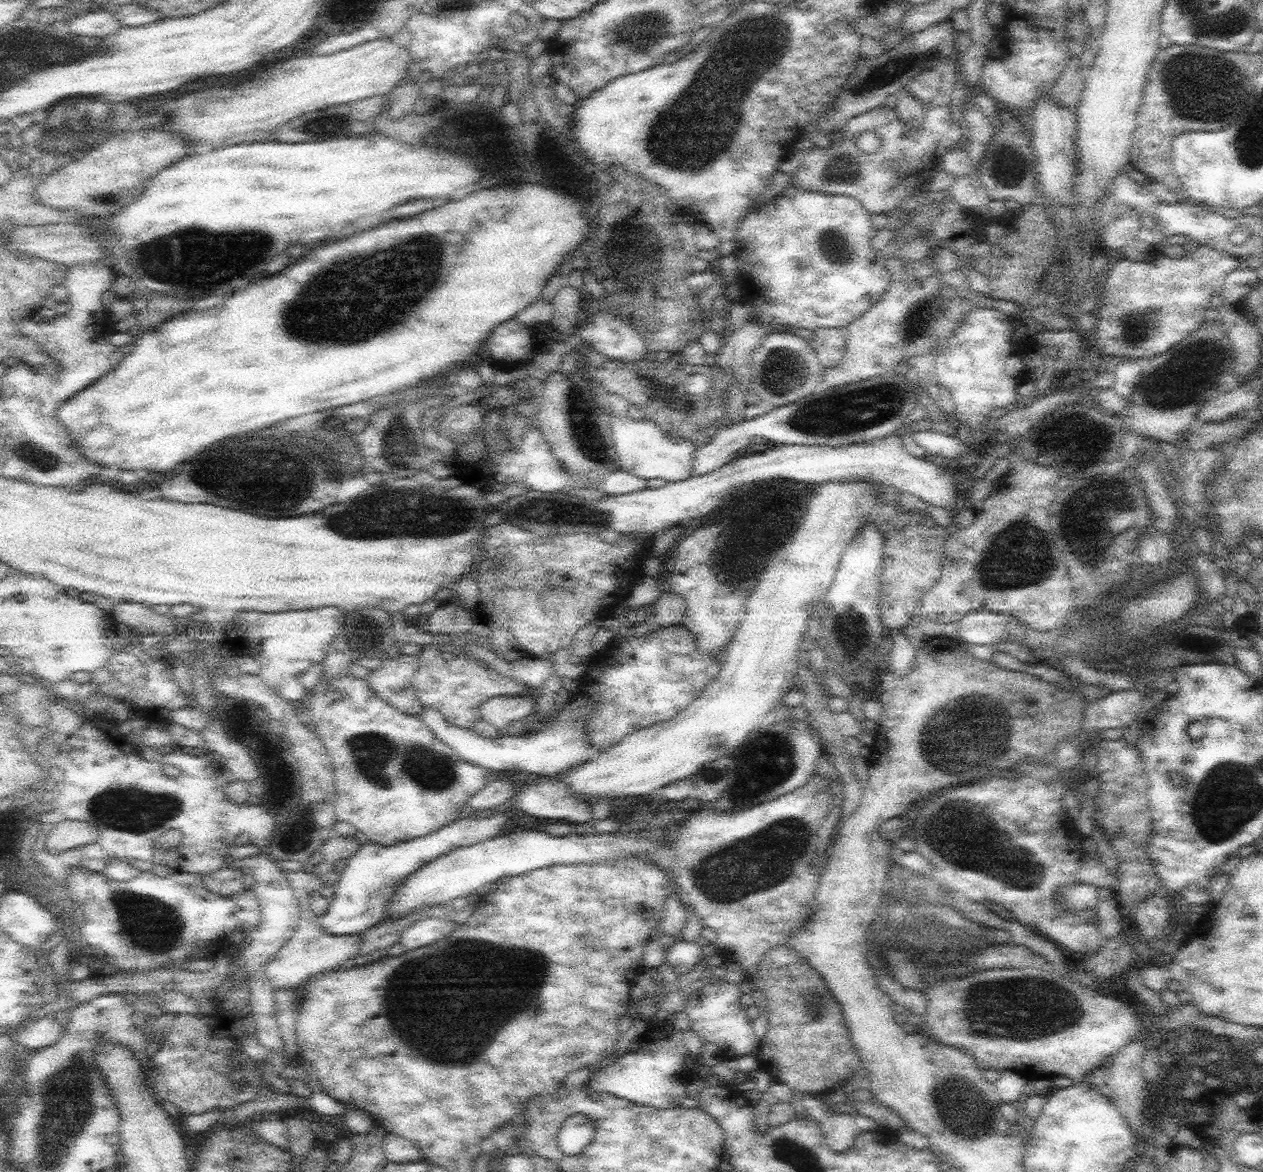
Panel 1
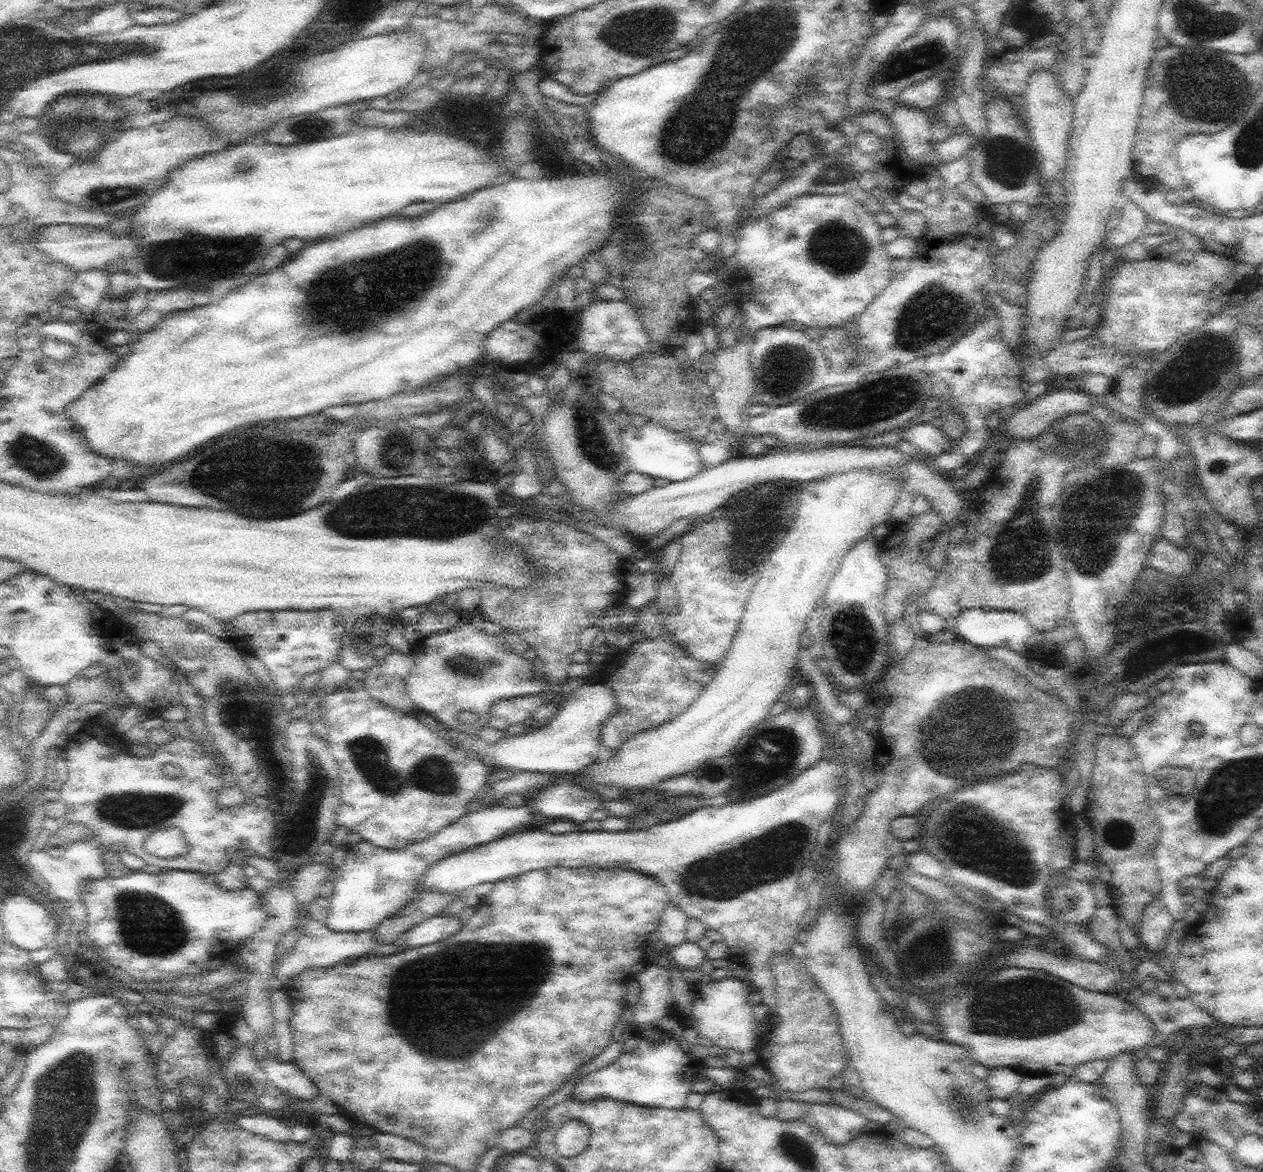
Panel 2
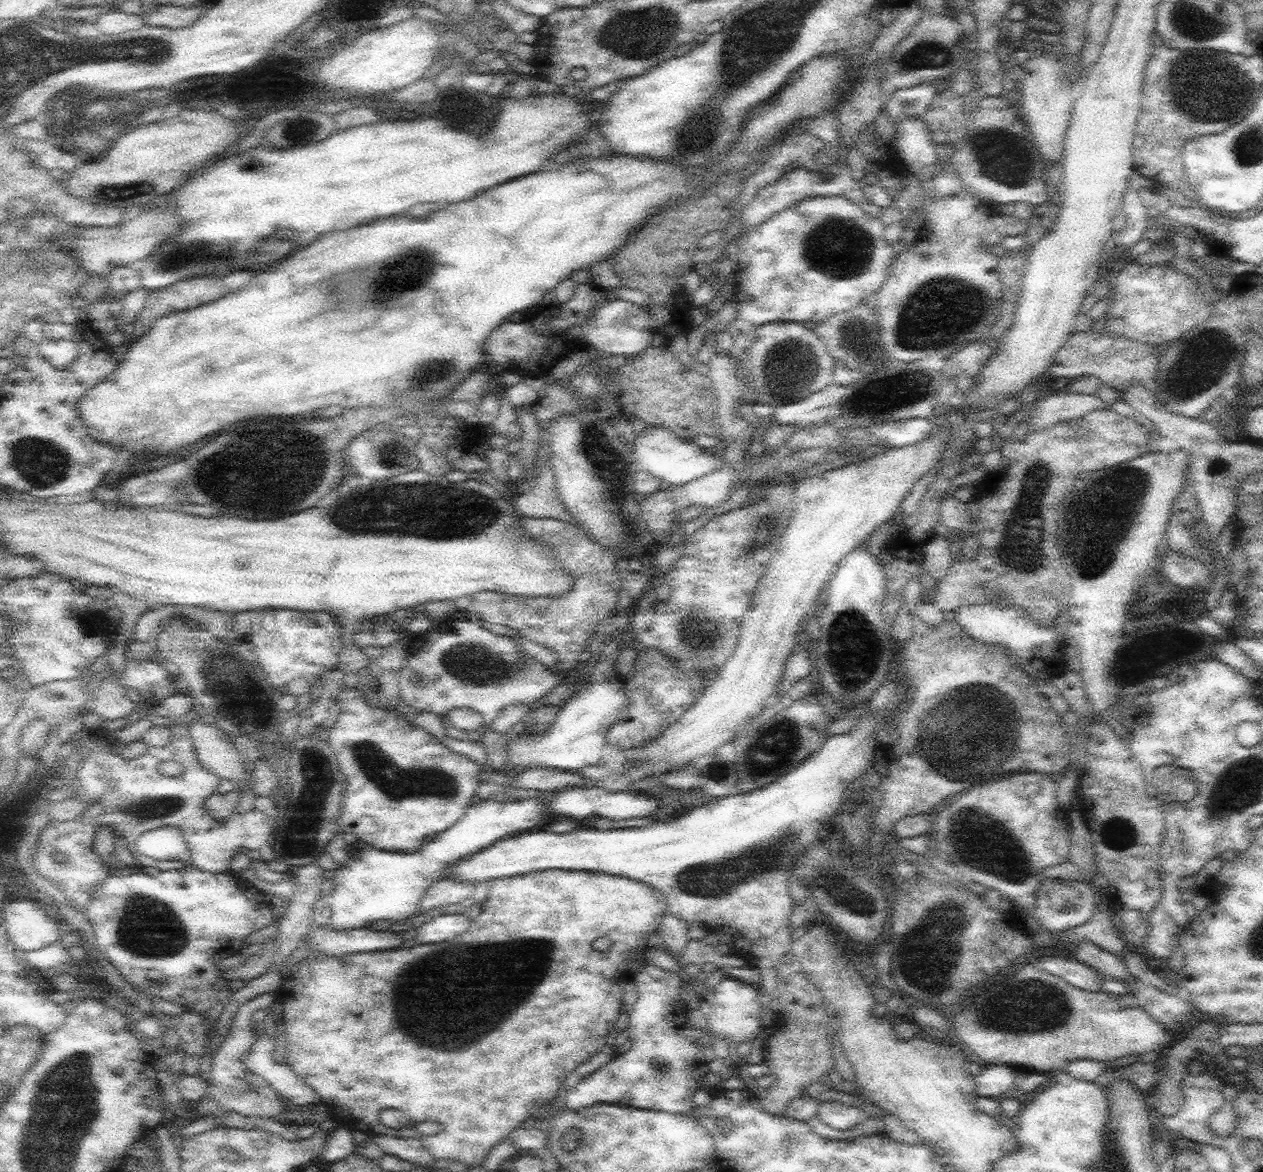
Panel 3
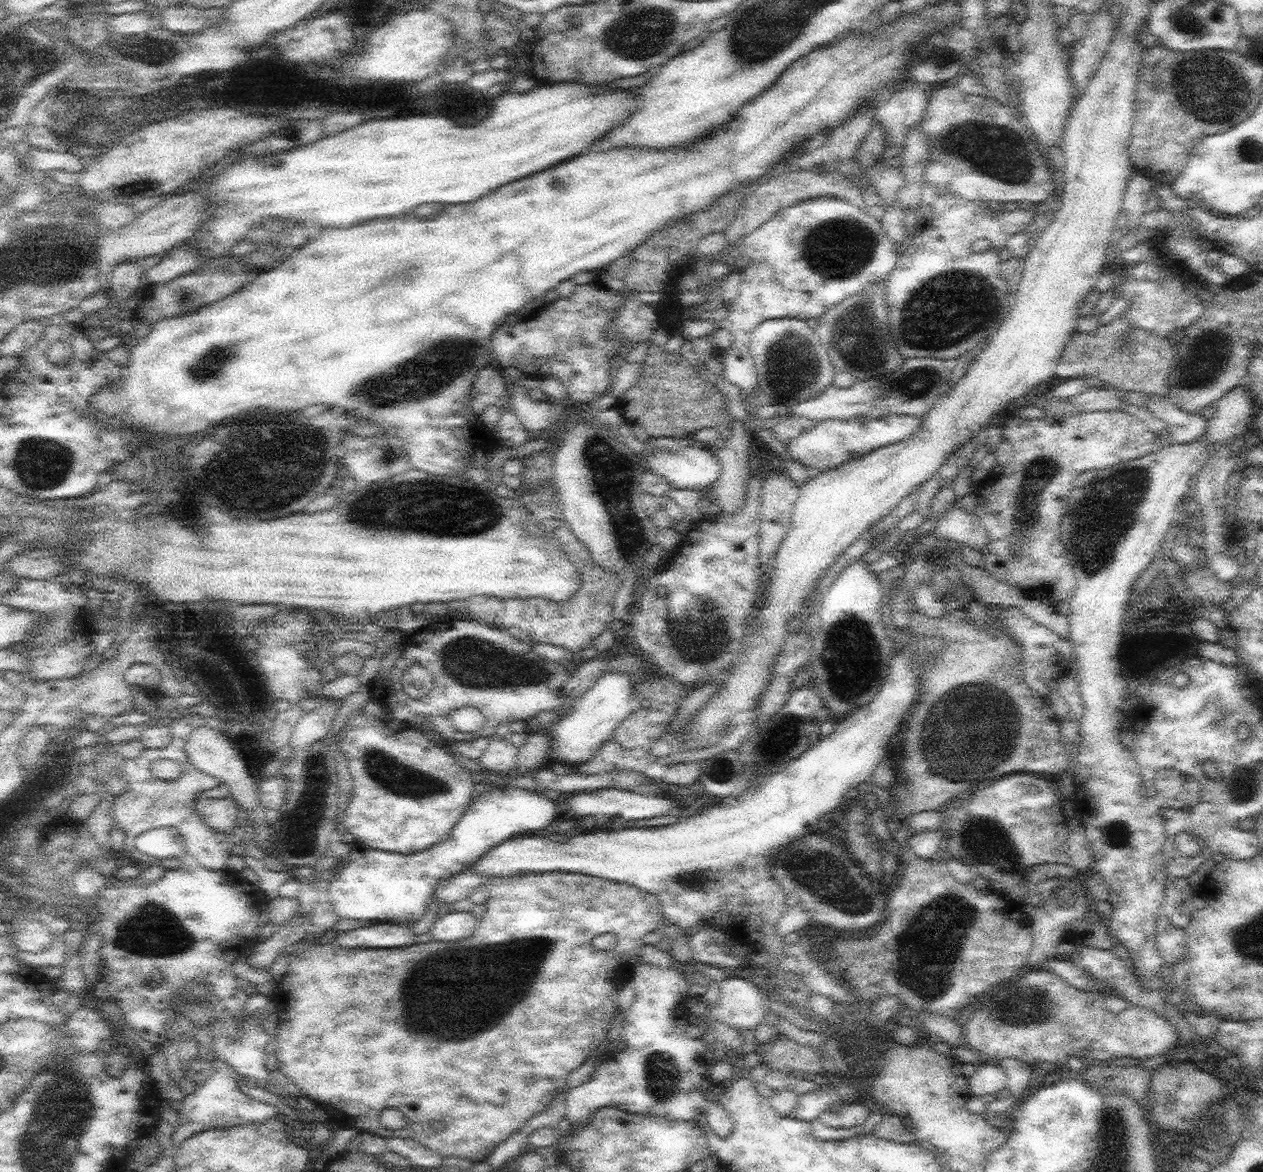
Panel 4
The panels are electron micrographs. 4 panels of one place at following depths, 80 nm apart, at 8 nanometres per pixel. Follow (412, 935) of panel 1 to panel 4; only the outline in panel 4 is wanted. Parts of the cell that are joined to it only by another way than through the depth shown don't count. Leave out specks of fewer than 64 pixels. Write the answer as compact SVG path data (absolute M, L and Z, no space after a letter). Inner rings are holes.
M452 912L434 922L429 931L434 934L433 940L444 940L444 942L464 940L476 932L479 919L474 917L472 912Z

